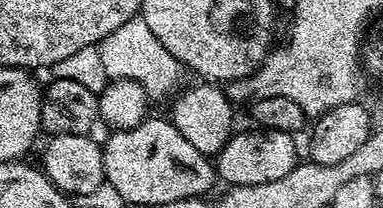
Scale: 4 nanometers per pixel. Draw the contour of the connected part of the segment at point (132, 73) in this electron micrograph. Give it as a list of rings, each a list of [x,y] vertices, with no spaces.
[[[140,16],[127,20],[127,24],[115,28],[115,32],[111,32],[111,36],[107,36],[100,42],[100,50],[101,66],[105,69],[106,79],[135,80],[145,89],[145,93],[149,95],[150,99],[157,100],[157,98],[165,97],[168,99],[182,85],[183,67],[181,62],[175,60],[175,56],[171,56],[171,52],[167,52],[167,48],[163,48],[163,44],[159,44],[159,40],[155,40],[151,28],[147,28],[147,24]]]

